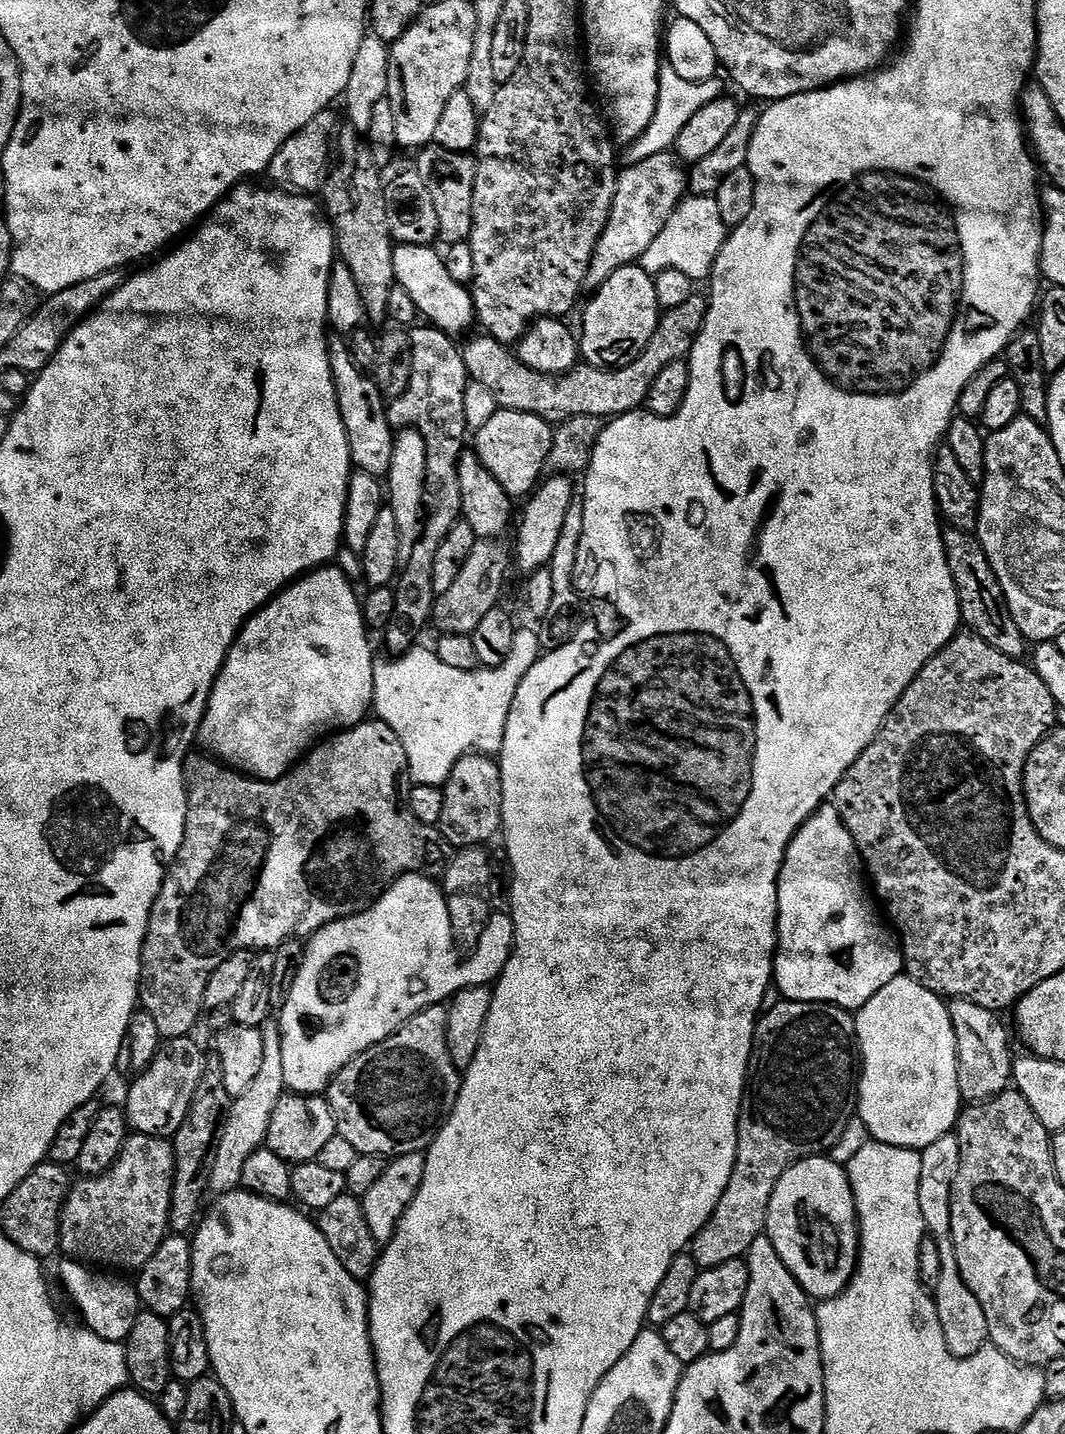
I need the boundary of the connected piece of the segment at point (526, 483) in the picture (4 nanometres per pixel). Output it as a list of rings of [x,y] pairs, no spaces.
[[[497,410],[486,426],[475,429],[476,457],[498,478],[502,490],[513,498],[527,497],[541,483],[548,468],[548,455],[552,449],[553,425],[534,414],[518,410]]]

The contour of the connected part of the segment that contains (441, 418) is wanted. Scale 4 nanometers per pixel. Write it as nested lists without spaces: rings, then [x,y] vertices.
[[[416,326],[411,329],[412,337],[412,369],[410,370],[410,386],[406,394],[388,404],[388,421],[393,429],[403,430],[415,428],[426,442],[426,478],[424,479],[424,533],[414,546],[414,554],[403,561],[395,581],[396,606],[394,618],[390,626],[382,633],[384,644],[393,657],[405,655],[421,643],[420,635],[424,627],[429,627],[432,619],[432,608],[436,604],[437,594],[434,590],[434,557],[438,554],[438,546],[442,546],[446,534],[455,524],[462,520],[462,486],[458,486],[458,466],[460,456],[466,450],[464,439],[469,439],[470,429],[466,422],[466,386],[469,384],[468,371],[461,345],[446,332],[441,332],[431,326]]]

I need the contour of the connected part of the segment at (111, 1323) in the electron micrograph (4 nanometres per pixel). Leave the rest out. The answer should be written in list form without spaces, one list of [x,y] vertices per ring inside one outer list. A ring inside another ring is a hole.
[[[61,1259],[60,1280],[68,1291],[70,1299],[76,1303],[80,1311],[83,1327],[89,1332],[98,1334],[98,1338],[109,1340],[115,1344],[127,1341],[130,1330],[134,1330],[134,1322],[142,1311],[140,1296],[135,1287],[128,1284],[127,1279],[116,1274],[109,1274],[104,1270],[81,1264],[78,1260]],[[120,1279],[120,1280],[119,1280]]]

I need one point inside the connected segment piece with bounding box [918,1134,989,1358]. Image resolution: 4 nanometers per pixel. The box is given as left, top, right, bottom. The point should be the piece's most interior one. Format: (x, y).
(963, 1321)

